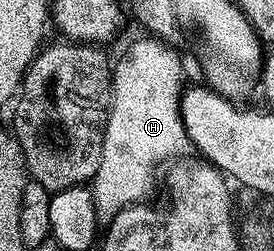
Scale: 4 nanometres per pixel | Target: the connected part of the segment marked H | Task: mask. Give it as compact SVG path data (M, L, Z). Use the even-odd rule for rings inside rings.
M143 36L140 42L135 42L119 59L114 59L113 62L113 77L111 80L111 105L107 112L107 120L103 128L103 151L101 152L101 160L99 167L95 173L93 181L90 183L89 189L91 197L95 200L95 212L100 219L110 220L115 217L121 210L127 209L128 206L134 206L144 201L143 197L150 192L155 186L155 165L158 162L163 162L166 158L175 158L178 154L183 154L189 150L189 139L187 137L187 130L183 126L183 118L179 114L179 100L181 97L181 85L179 81L182 80L183 66L179 63L179 58L173 51L169 50L163 43L164 41L156 40L151 36Z

